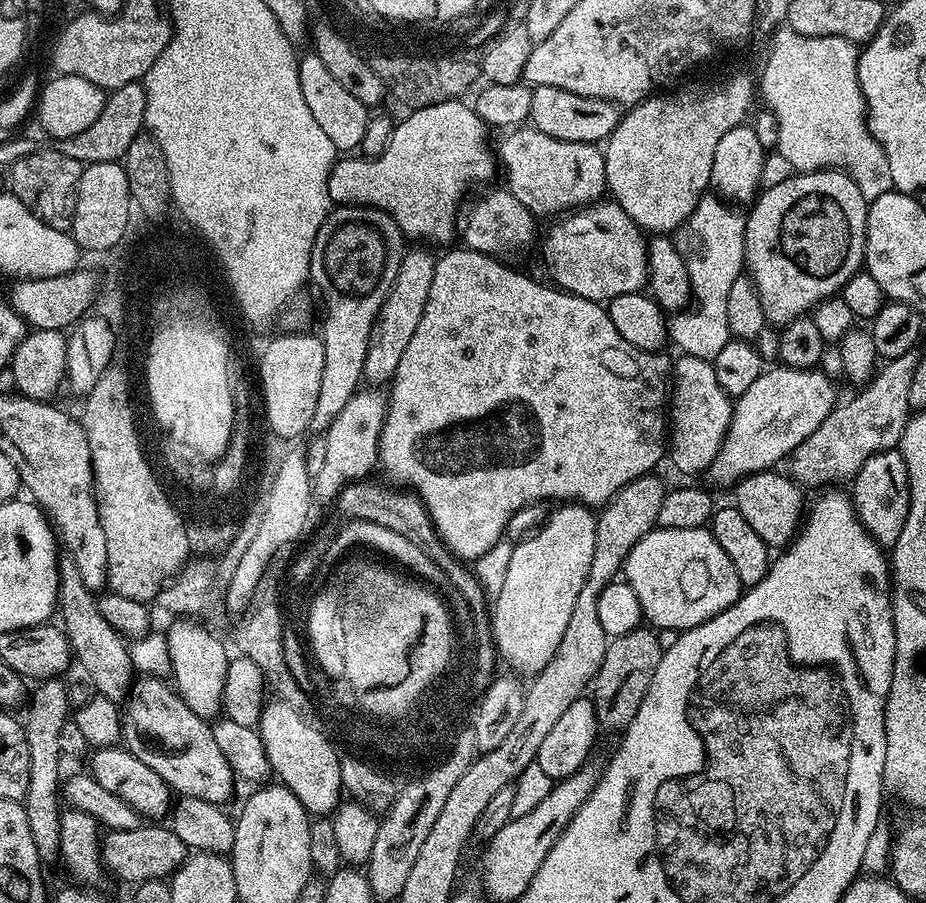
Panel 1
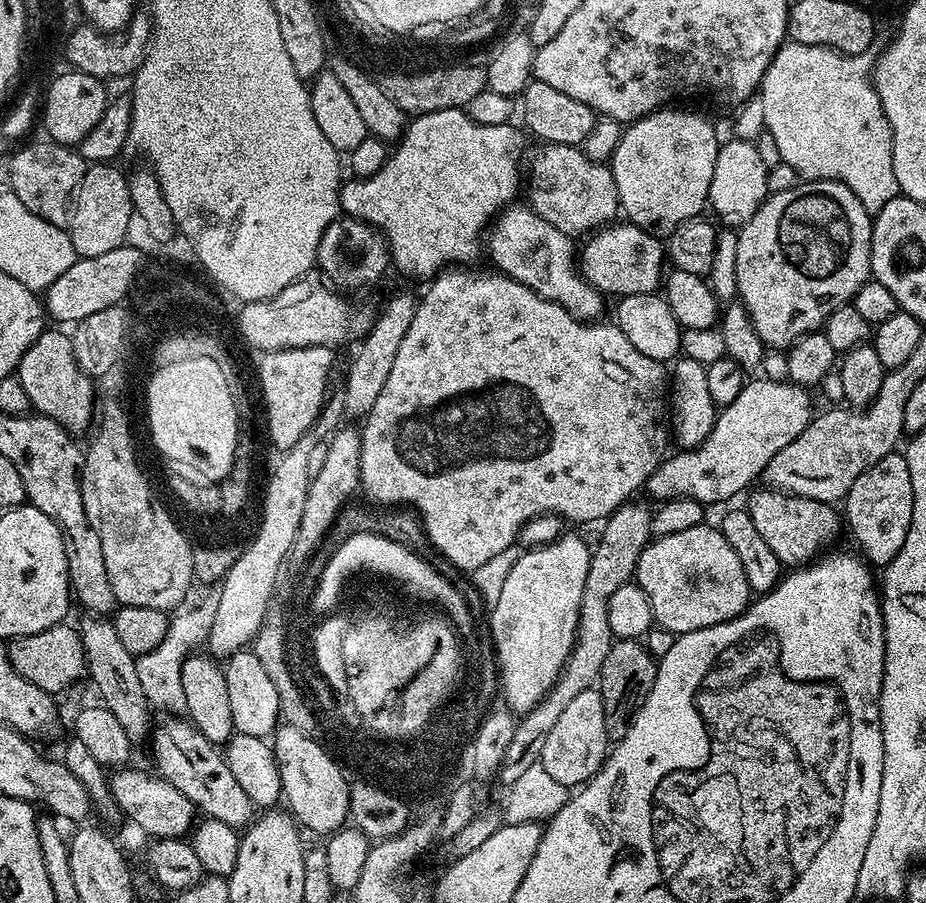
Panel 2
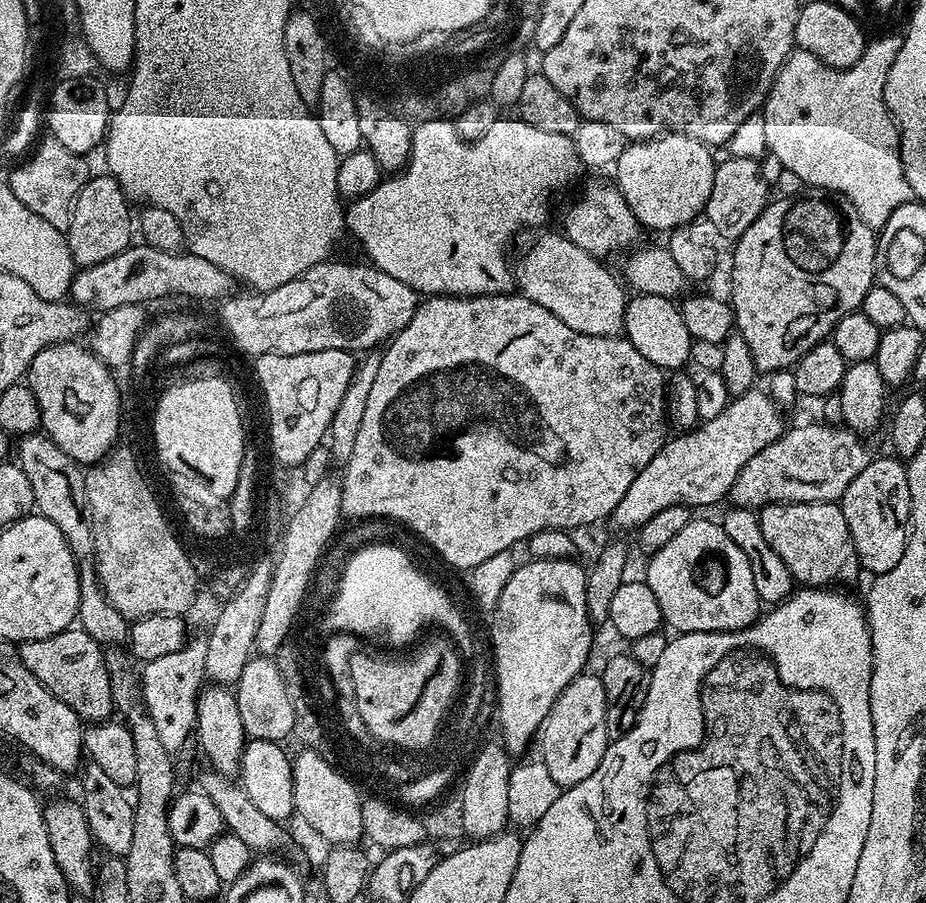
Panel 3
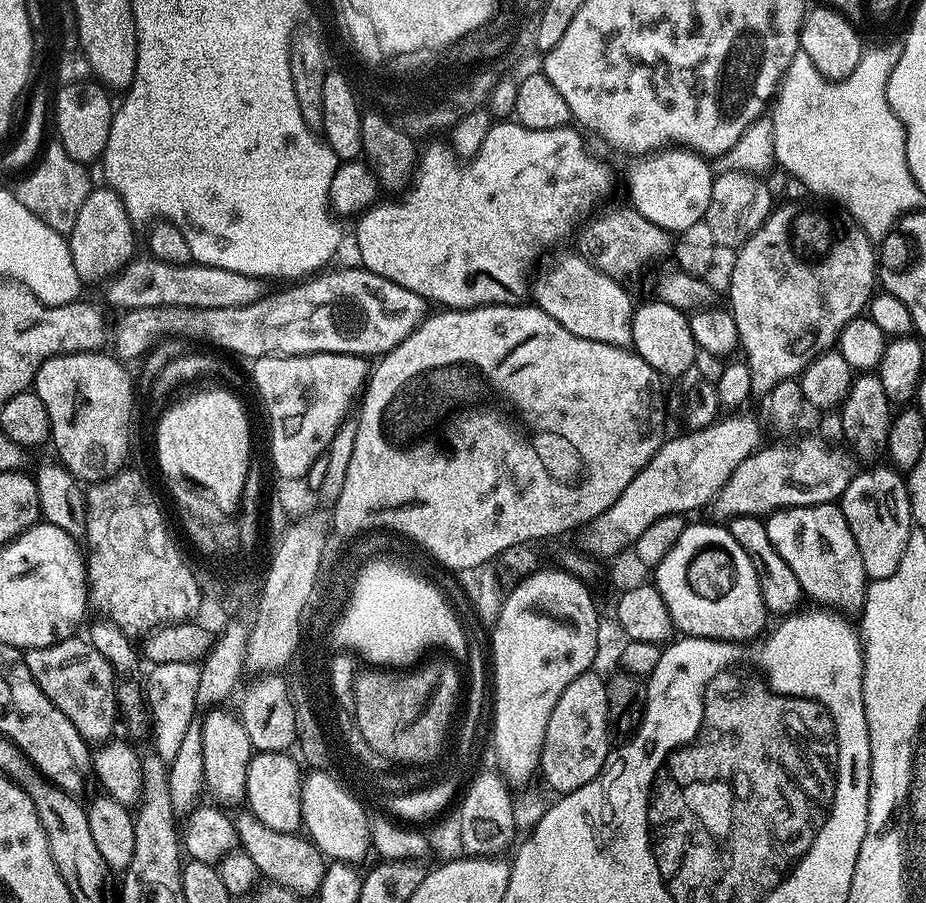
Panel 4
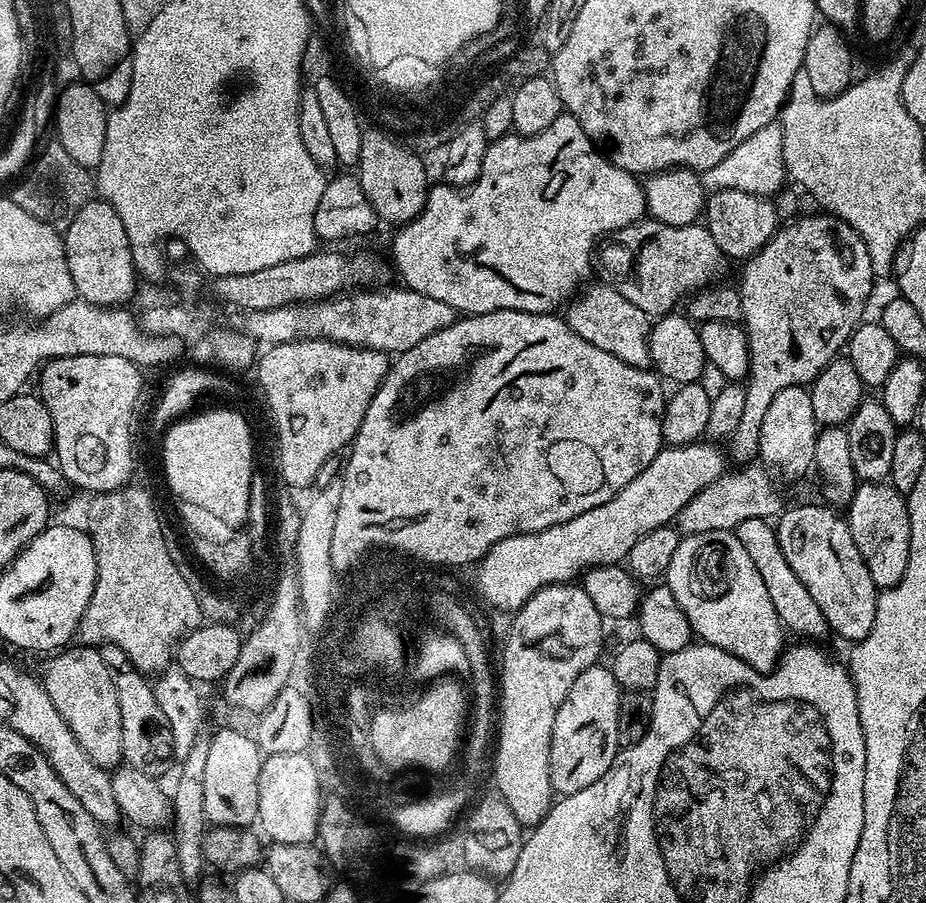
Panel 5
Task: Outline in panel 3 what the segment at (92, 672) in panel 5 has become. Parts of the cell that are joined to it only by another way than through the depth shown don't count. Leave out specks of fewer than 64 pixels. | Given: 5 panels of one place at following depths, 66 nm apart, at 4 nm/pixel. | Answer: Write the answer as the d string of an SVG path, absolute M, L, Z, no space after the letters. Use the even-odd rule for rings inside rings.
M73 626L67 628L65 632L59 632L45 640L23 641L19 645L18 651L20 661L24 663L26 670L30 670L30 674L34 674L34 678L38 678L38 682L42 686L46 686L46 690L50 690L50 694L54 694L62 702L66 702L66 706L70 706L70 710L74 710L74 714L81 721L103 722L113 715L110 676L105 653L102 651L101 644L90 634L86 634L83 628Z

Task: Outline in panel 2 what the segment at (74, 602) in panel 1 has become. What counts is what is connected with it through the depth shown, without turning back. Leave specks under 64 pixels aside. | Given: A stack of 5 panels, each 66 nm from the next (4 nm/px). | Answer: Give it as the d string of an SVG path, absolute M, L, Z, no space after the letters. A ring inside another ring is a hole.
M95 614L85 615L85 620L78 624L80 641L84 647L84 662L86 665L87 675L92 676L92 680L96 683L96 688L100 691L99 703L110 710L110 714L114 714L114 718L118 718L118 722L122 725L122 730L126 730L126 738L130 739L133 747L140 748L149 741L150 731L153 720L150 713L150 705L143 693L142 681L138 678L138 666L136 665L137 657L132 656L129 650L122 646L121 639L115 629L113 621L103 616Z

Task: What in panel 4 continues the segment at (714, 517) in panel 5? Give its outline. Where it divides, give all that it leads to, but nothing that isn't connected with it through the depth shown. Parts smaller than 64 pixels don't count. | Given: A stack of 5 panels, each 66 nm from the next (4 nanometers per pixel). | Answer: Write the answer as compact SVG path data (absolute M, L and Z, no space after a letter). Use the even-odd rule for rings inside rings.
M800 440L797 444L761 446L747 456L720 488L710 509L717 521L727 522L736 516L767 517L780 508L797 508L839 501L854 475L854 460L847 451L829 446L824 440Z

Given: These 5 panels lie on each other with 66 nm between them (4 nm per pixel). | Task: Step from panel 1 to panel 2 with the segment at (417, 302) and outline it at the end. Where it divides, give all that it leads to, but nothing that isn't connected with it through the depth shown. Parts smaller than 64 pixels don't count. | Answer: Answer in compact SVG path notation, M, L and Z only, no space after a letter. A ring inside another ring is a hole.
M396 292L384 304L384 309L379 309L372 329L364 335L364 339L355 345L356 353L348 374L344 378L344 415L349 421L359 421L368 415L374 406L375 399L382 392L382 385L394 366L394 354L398 354L398 346L402 346L402 338L406 338L406 330L410 330L410 322L414 322L417 297L408 292Z

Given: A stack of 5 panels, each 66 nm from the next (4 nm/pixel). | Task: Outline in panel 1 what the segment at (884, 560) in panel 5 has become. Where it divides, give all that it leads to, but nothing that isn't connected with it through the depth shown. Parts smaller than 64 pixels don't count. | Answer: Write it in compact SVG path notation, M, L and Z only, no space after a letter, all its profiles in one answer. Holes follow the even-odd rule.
M898 450L874 454L874 458L870 458L851 481L850 495L852 505L856 507L856 517L865 532L881 546L896 544L902 534L902 526L906 526L906 514L910 510L908 471L902 454Z

